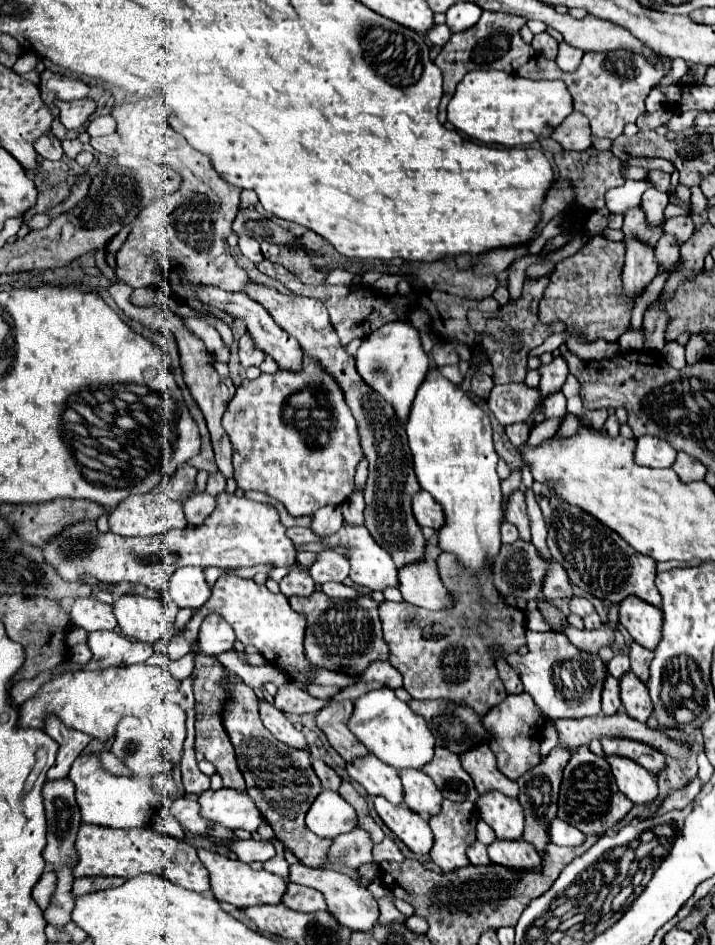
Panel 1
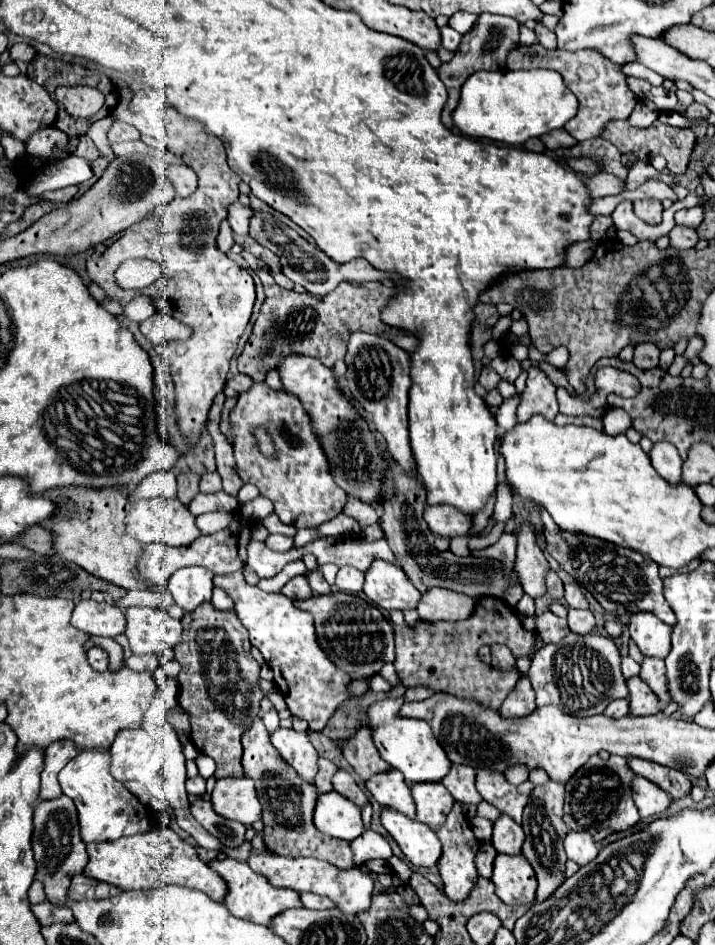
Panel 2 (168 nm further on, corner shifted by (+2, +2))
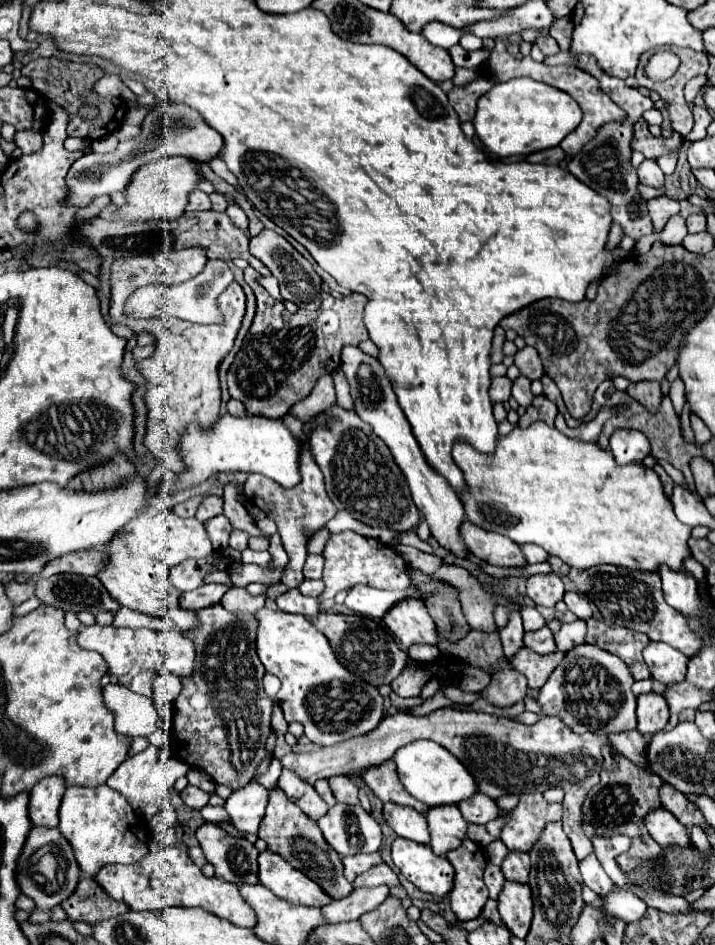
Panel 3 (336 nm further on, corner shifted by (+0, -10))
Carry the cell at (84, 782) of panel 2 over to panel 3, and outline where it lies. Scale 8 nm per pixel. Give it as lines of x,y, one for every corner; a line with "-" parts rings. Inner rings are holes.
108,785
66,787
60,805
60,831
70,841
80,869
88,875
94,875
106,863
130,865
150,851
146,823
136,817
124,795

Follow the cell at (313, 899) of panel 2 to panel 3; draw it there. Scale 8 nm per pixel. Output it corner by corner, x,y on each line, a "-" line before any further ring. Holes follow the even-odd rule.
380,885
372,889
362,887
358,891
352,891
348,897
342,897
322,907
320,909
322,917
326,919
326,923
342,923
342,921
360,919
360,915
376,909
389,896
389,890
386,885

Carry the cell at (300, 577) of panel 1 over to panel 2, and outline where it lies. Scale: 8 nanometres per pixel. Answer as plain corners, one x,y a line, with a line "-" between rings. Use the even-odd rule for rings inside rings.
298,575
298,577
290,579
280,591
290,599
308,599
308,597
312,597
312,589
308,587
308,579
304,575

